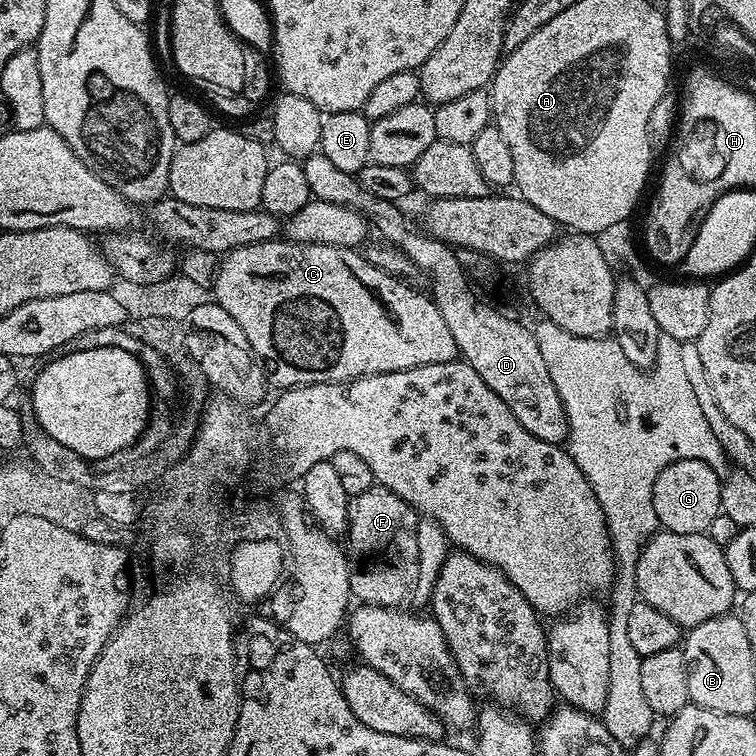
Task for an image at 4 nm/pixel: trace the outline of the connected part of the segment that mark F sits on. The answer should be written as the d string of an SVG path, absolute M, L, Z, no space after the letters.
M373 485L370 490L364 491L360 495L356 495L349 499L348 503L348 531L346 533L347 539L350 538L350 546L348 545L350 551L350 562L351 562L351 578L350 586L352 596L363 604L370 605L380 605L383 608L399 608L405 607L407 601L409 602L415 597L417 582L418 582L418 542L417 542L417 522L419 520L419 515L416 510L412 508L406 501L399 498L398 495L390 491L389 488L384 488L380 485Z

